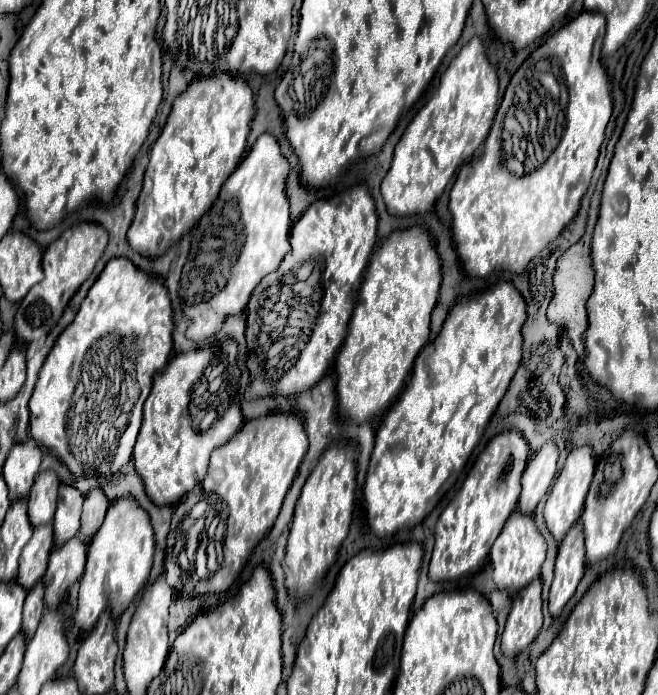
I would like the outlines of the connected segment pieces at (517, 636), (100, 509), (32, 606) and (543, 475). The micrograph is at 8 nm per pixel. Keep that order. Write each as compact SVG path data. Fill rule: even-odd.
M535 579L513 597L513 607L501 637L501 651L505 655L509 657L519 655L537 637L543 625L541 589L543 589L541 579Z
M93 487L87 495L85 495L85 503L83 503L83 515L81 515L81 529L77 535L83 535L85 539L91 539L97 529L101 527L105 513L109 507L109 499L105 497L105 493L101 491L101 487Z
M39 581L25 599L25 607L23 607L23 631L27 635L27 639L31 639L31 635L35 633L35 627L39 625L39 619L45 611L45 585L43 581Z
M547 441L529 461L525 473L523 473L523 491L519 497L519 511L521 513L533 513L539 499L547 493L547 489L553 483L553 477L557 473L557 445L555 441Z

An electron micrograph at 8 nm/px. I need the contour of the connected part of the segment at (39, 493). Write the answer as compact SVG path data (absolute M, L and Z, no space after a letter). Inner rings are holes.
M43 471L37 475L35 485L29 493L29 519L31 525L39 523L49 523L55 515L57 507L57 487L59 487L59 477L55 471Z

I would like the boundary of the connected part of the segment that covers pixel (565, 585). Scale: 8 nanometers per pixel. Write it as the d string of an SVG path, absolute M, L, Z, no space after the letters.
M577 521L559 545L555 561L555 579L549 591L549 613L557 617L567 601L573 597L577 583L585 571L585 549L583 549L583 525Z

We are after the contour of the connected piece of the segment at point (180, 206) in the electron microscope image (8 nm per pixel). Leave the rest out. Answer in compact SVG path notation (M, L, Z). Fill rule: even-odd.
M231 73L195 79L173 101L167 123L151 149L137 213L127 233L127 241L137 253L147 257L161 255L203 217L225 179L239 165L253 117L255 99L251 87Z

